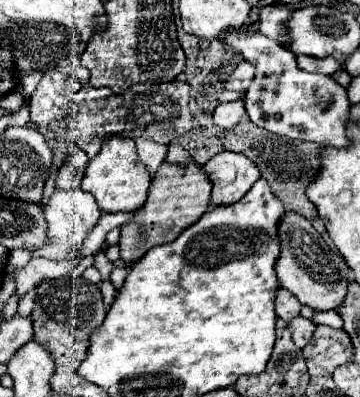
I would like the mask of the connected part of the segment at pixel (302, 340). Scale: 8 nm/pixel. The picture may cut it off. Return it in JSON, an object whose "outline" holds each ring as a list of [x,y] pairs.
{"outline":[[[298,315],[296,319],[292,319],[292,323],[288,323],[288,329],[292,333],[292,339],[296,343],[296,347],[304,347],[310,337],[312,337],[312,331],[314,331],[314,323],[302,315]]]}

